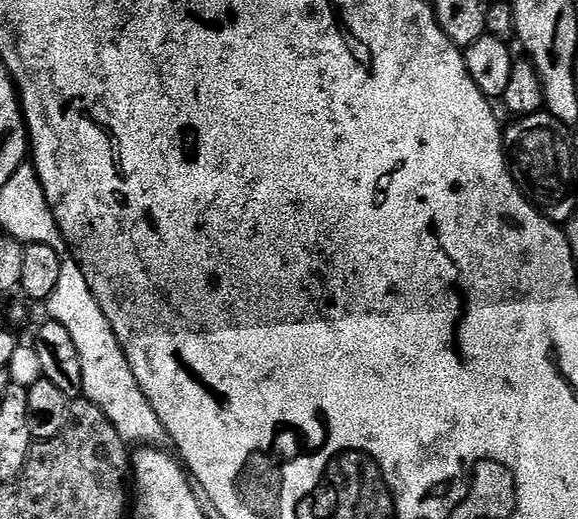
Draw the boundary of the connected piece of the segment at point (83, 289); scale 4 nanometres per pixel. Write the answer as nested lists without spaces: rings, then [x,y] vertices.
[[[68,256],[63,259],[58,284],[54,292],[50,292],[47,306],[47,317],[62,324],[74,339],[74,348],[78,348],[83,397],[106,412],[106,420],[114,424],[124,442],[140,442],[136,444],[147,444],[152,448],[167,447],[170,439],[166,428],[162,428],[162,420],[158,420],[154,408],[150,408],[150,400],[146,400],[142,388],[138,388],[138,380],[134,380],[134,372],[130,372],[130,360],[126,360],[126,352],[122,352],[122,344],[118,344],[110,320],[106,320],[102,308],[98,308],[98,300],[94,300],[94,292],[90,292],[90,284],[86,284],[86,276],[75,258]]]

